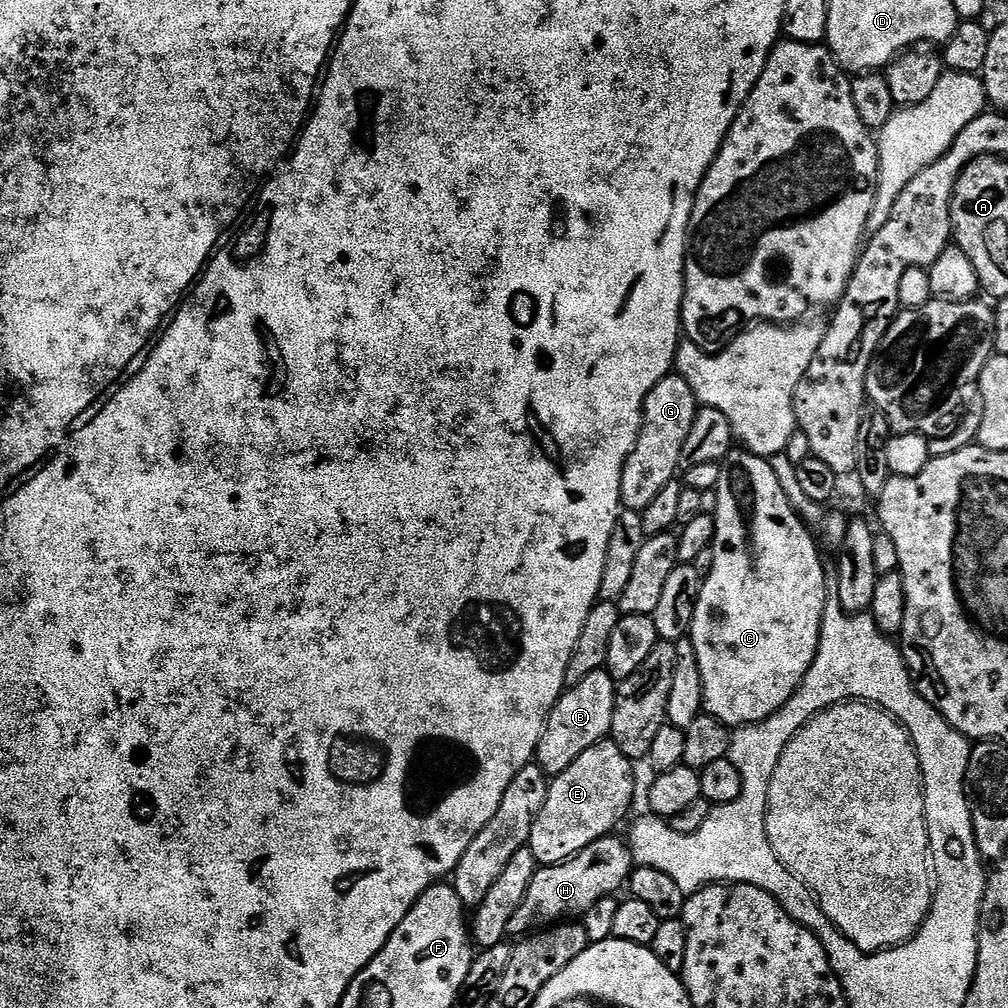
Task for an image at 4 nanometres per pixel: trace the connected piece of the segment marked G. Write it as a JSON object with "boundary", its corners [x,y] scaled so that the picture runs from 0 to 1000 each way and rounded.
{"boundary":[[[665,371],[645,387],[639,400],[639,422],[635,425],[635,434],[617,466],[615,499],[622,507],[638,508],[649,494],[653,494],[657,482],[672,475],[676,467],[677,442],[681,442],[691,408],[690,393],[676,373]]]}

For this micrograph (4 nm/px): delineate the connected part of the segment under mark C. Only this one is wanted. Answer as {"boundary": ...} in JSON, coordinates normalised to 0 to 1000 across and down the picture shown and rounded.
{"boundary":[[[727,446],[723,448],[714,460],[712,482],[708,485],[710,492],[710,533],[706,535],[706,549],[708,562],[702,571],[697,572],[692,589],[692,597],[688,605],[688,617],[685,634],[688,641],[688,649],[692,653],[692,665],[696,665],[696,685],[698,686],[698,706],[712,712],[723,720],[737,720],[740,718],[754,718],[764,712],[792,685],[796,673],[800,673],[800,665],[810,652],[812,637],[813,636],[813,622],[817,612],[817,602],[823,590],[821,571],[817,567],[817,560],[813,557],[813,548],[810,545],[810,536],[802,529],[803,521],[799,519],[793,508],[786,503],[784,494],[780,494],[780,486],[776,486],[776,478],[772,478],[772,470],[768,470],[765,459],[757,452],[750,452],[741,446]]]}

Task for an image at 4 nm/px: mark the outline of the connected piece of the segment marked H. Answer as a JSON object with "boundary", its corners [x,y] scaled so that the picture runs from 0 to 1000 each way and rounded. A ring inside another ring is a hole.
{"boundary":[[[611,827],[599,829],[557,857],[533,860],[526,875],[526,883],[522,883],[522,891],[518,891],[518,899],[514,899],[510,911],[506,911],[504,929],[520,931],[533,923],[557,915],[570,914],[572,911],[578,911],[585,899],[589,899],[589,895],[602,889],[611,889],[614,881],[618,882],[622,878],[629,860],[627,844],[622,836],[613,830]]]}

